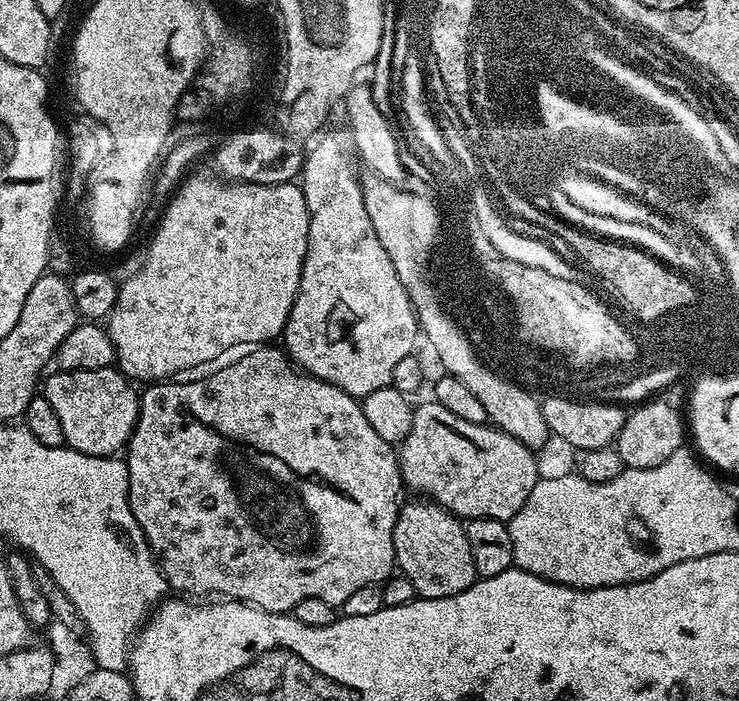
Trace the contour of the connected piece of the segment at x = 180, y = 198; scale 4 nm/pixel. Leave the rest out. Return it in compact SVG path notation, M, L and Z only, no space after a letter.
M204 172L188 174L171 200L167 203L160 223L156 225L152 236L152 249L148 252L148 261L129 278L125 284L119 285L116 293L116 306L106 320L108 337L114 342L116 364L125 376L139 382L164 382L176 378L179 372L194 373L195 379L201 380L250 354L253 348L268 346L272 340L283 333L286 322L290 318L290 310L300 289L302 266L308 249L308 207L304 197L304 189L299 183L287 184L241 184L229 182L219 175L207 176Z

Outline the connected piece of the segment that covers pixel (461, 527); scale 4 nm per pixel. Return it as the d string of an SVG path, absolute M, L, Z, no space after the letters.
M412 498L408 505L396 513L394 526L394 554L396 568L414 586L422 600L450 598L462 594L478 579L474 554L470 554L468 529L461 517L447 512L441 504L427 498Z

